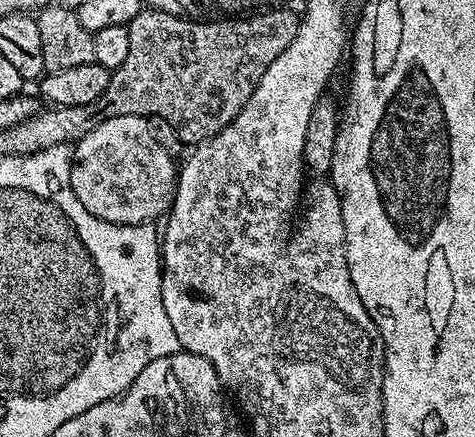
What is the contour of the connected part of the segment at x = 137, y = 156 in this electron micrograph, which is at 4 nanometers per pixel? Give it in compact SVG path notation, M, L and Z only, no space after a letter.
M121 116L100 122L73 145L70 185L84 202L84 210L113 224L150 224L161 221L174 203L176 164L172 152L152 138L144 116Z

